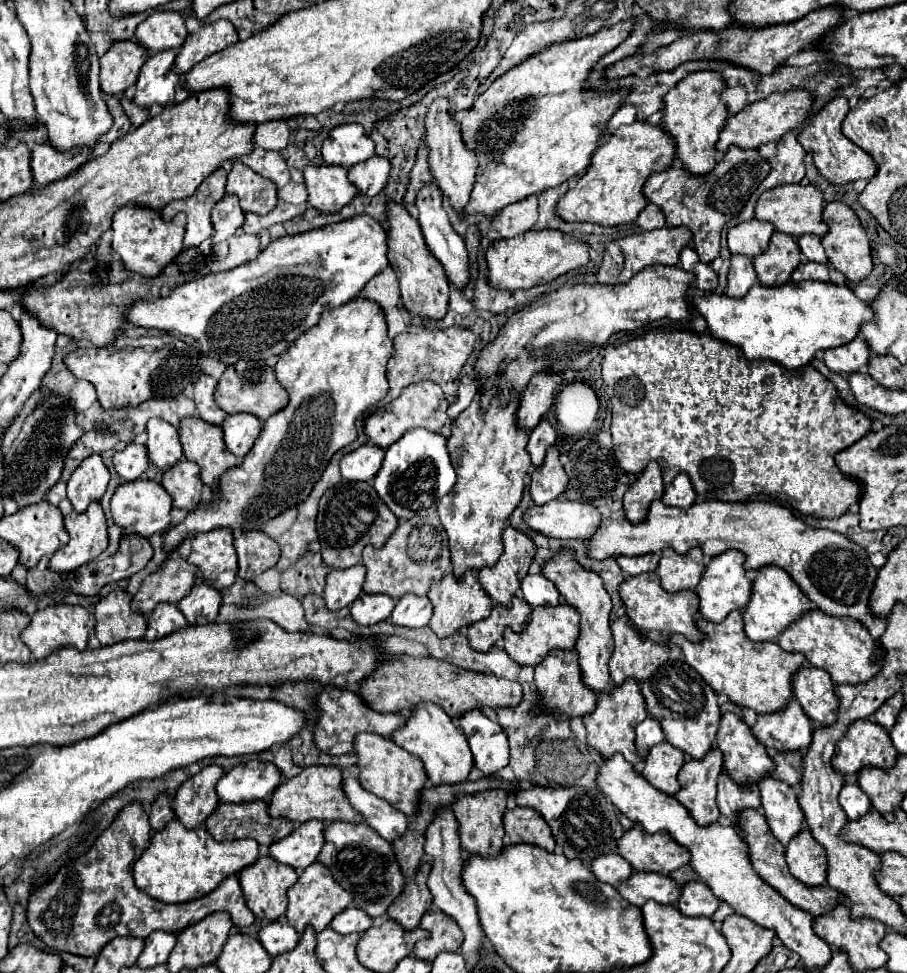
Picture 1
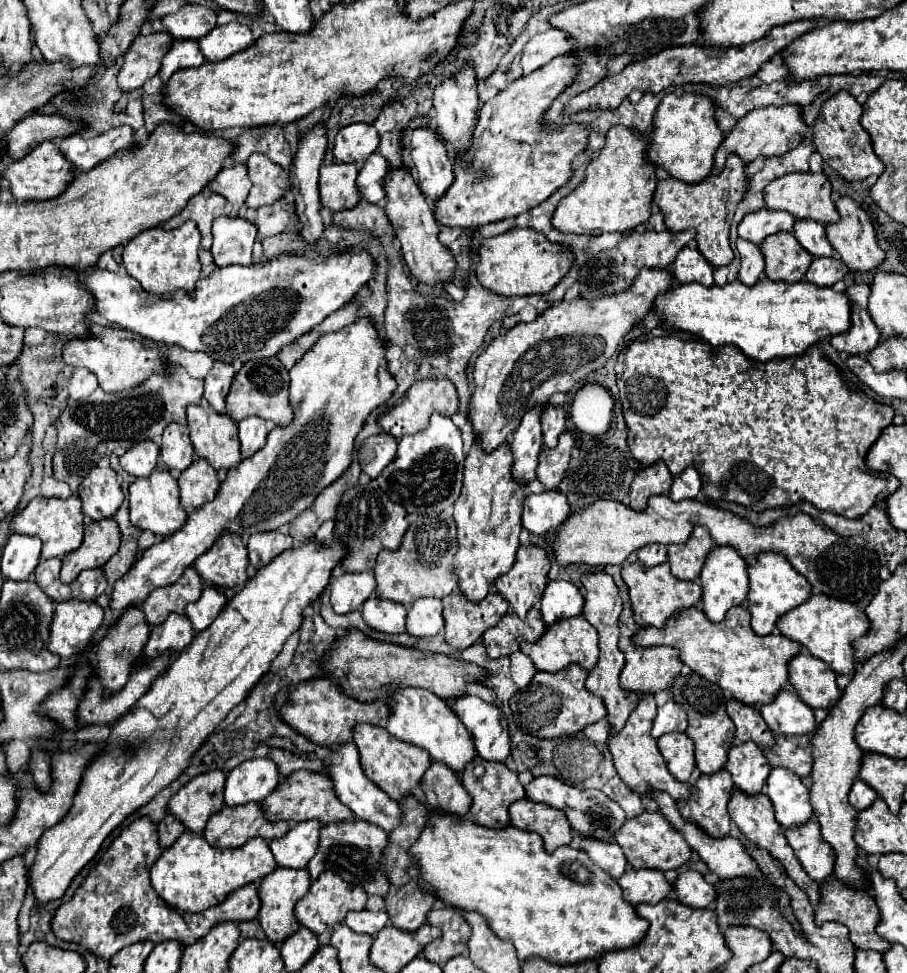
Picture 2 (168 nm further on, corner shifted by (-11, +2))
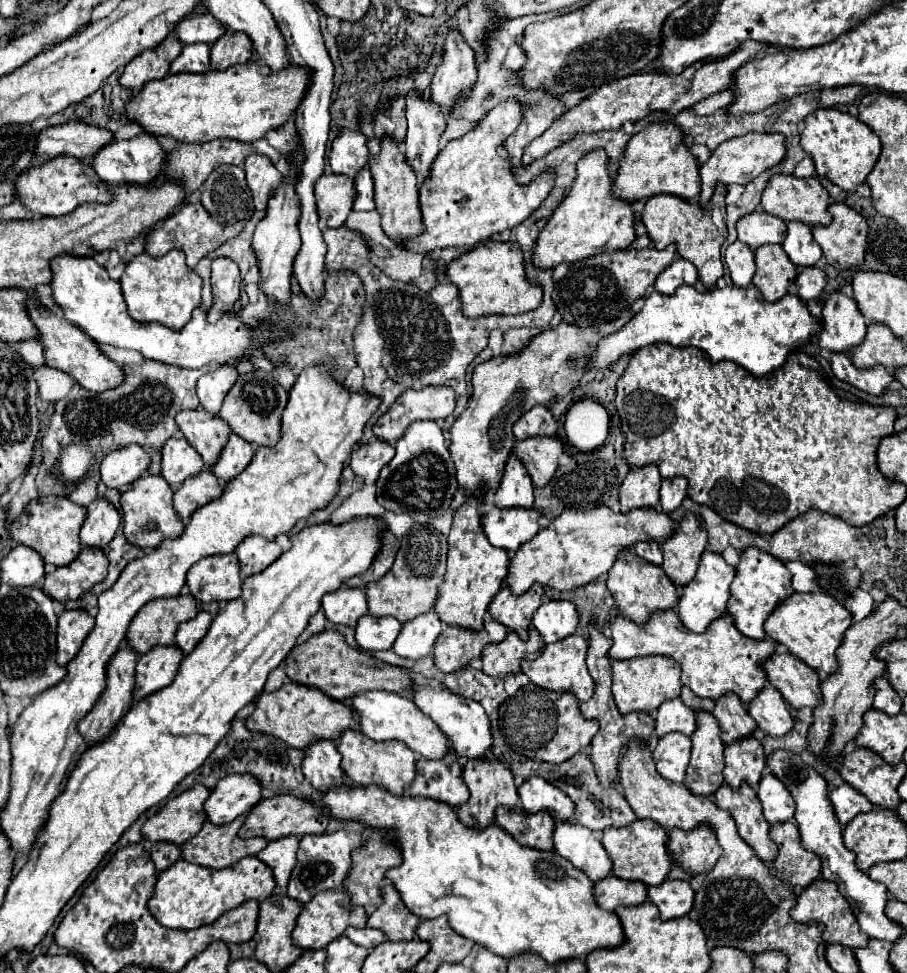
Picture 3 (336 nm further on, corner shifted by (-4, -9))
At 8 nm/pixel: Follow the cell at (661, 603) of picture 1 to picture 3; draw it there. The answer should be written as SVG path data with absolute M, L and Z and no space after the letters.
M624 548L620 552L620 556L616 558L614 566L608 572L606 586L612 592L614 602L620 608L620 612L636 624L644 624L644 620L648 620L648 616L656 610L676 608L676 604L678 604L678 592L676 592L674 584L670 582L670 578L664 574L664 570L660 566L650 564L644 558L636 556L636 552L632 552L632 548Z

